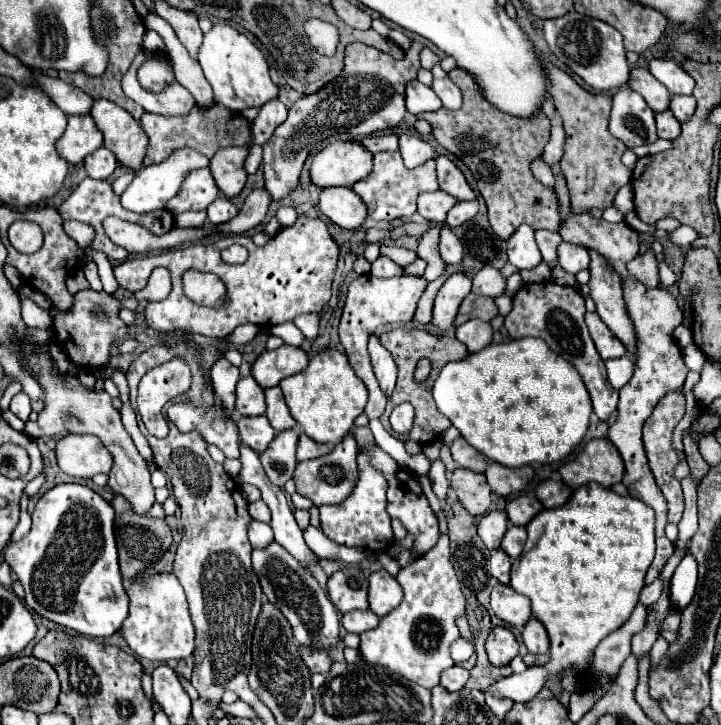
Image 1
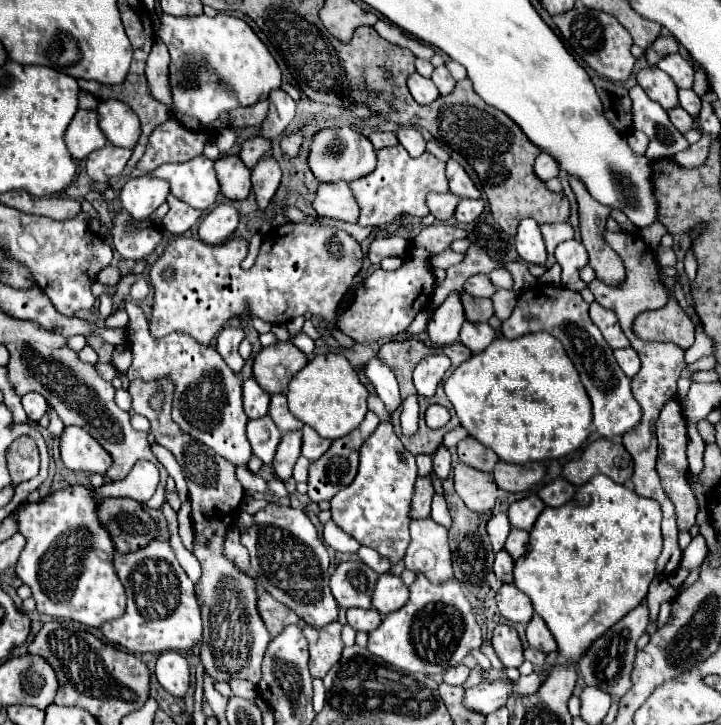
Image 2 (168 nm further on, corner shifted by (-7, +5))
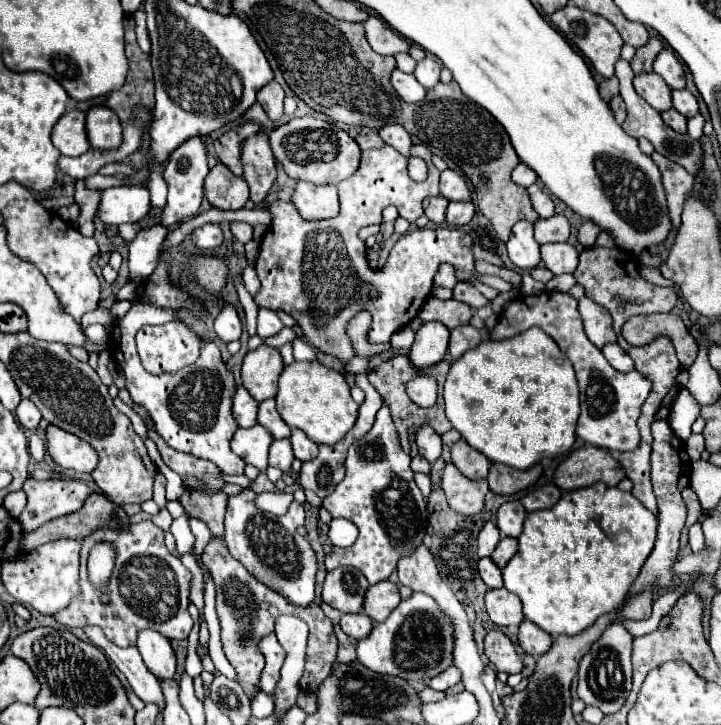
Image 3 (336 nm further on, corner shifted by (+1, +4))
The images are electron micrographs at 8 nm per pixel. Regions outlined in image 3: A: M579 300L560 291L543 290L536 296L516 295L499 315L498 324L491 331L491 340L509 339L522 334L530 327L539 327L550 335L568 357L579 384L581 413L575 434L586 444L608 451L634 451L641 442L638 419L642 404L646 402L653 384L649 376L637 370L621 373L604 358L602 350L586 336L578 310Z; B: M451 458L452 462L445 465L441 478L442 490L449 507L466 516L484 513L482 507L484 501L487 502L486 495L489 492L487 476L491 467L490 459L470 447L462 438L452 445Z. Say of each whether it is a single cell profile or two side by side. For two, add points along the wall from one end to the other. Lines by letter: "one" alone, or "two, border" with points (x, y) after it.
A: one
B: two, border (452, 462), (467, 478), (484, 478), (486, 480)

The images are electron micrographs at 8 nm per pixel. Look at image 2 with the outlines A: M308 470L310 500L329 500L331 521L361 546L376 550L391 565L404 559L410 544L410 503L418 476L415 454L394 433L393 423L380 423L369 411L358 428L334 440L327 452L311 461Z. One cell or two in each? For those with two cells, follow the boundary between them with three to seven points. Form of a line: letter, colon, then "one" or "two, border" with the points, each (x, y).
A: two, border (381, 423), (369, 434), (358, 450), (355, 476), (329, 501)

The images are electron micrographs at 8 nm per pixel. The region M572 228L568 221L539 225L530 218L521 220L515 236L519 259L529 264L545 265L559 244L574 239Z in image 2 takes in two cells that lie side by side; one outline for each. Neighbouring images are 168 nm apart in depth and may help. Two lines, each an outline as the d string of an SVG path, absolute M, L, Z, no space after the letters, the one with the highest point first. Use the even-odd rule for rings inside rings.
M533 219L521 220L515 236L515 248L519 259L525 263L545 265L547 250L540 225Z
M568 221L540 225L548 256L553 256L557 246L562 242L574 239L575 233L572 228L573 227Z

